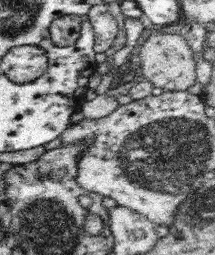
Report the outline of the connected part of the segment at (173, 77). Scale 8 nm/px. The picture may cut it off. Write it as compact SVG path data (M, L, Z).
M158 27L151 28L146 35L143 36L140 43L140 61L142 62L142 75L158 92L161 91L184 91L190 86L194 86L196 82L196 61L194 61L194 53L184 40L184 36L176 35L176 33L162 33L162 29Z

